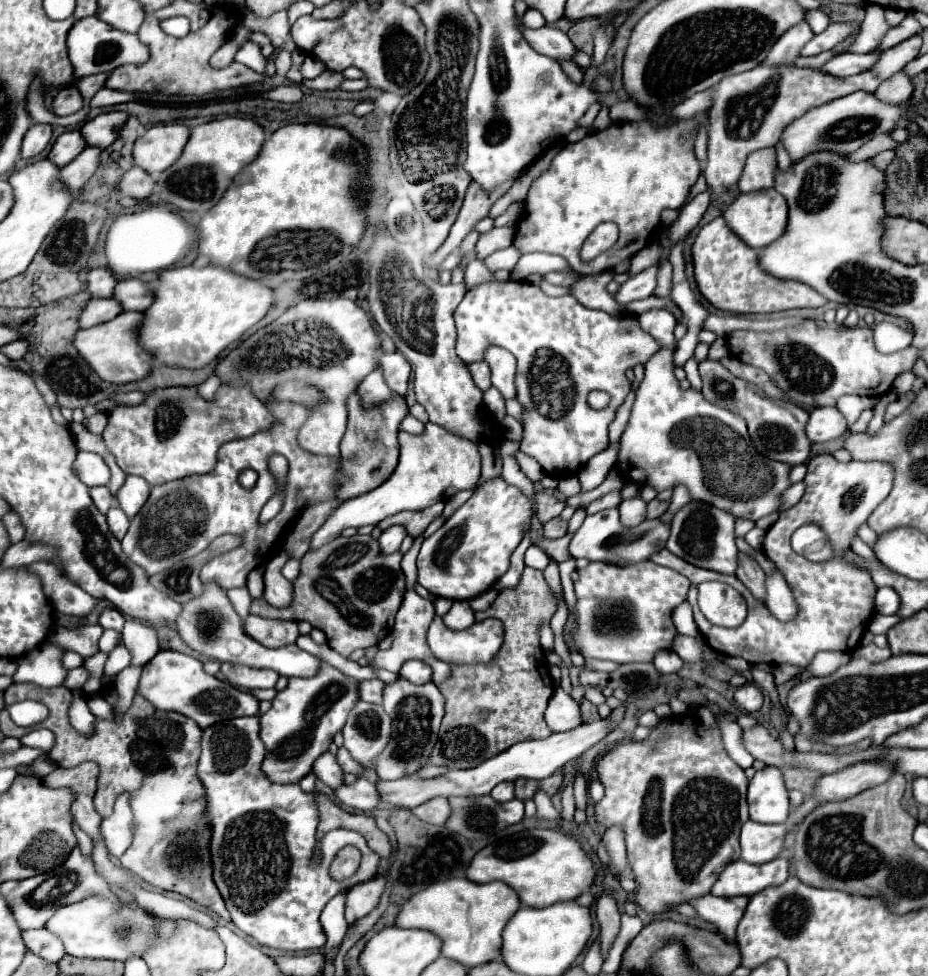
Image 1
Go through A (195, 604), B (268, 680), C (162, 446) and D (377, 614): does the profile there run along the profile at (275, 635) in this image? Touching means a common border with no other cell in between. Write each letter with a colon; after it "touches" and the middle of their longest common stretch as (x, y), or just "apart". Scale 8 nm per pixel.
A: touches (260, 641)
B: apart
C: apart
D: touches (273, 618)

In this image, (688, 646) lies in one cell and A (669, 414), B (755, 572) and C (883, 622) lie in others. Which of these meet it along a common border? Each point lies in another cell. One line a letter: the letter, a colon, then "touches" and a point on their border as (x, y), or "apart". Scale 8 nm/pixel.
A: apart
B: apart
C: apart

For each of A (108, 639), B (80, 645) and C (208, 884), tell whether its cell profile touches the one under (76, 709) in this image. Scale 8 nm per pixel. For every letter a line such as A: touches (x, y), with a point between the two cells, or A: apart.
A: apart
B: apart
C: touches (71, 724)

